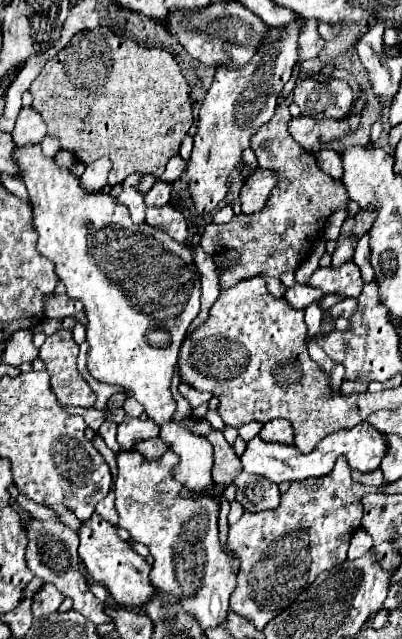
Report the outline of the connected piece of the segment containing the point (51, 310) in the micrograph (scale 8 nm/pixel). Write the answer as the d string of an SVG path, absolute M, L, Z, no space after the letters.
M52 295L50 303L46 303L44 315L46 319L54 319L54 317L72 317L74 313L82 311L82 303L76 299L70 299L68 295Z

